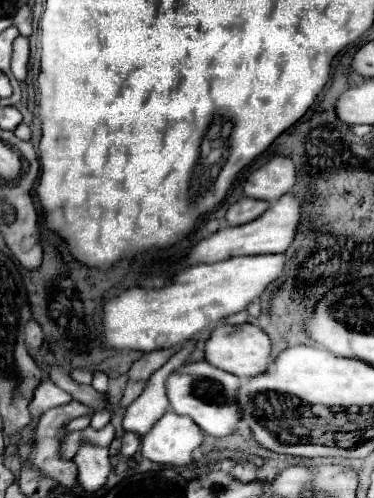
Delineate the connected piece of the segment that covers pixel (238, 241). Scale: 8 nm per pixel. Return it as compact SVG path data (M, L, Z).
M286 193L282 195L262 217L254 219L252 223L246 225L238 225L238 227L228 227L228 229L220 229L218 233L214 233L208 239L202 239L186 257L186 261L182 261L182 267L188 265L196 265L196 263L214 263L214 261L224 261L236 255L260 255L260 253L284 253L292 241L294 235L298 231L298 223L302 219L302 205L300 199L294 193Z

